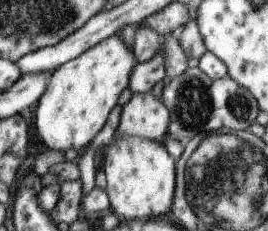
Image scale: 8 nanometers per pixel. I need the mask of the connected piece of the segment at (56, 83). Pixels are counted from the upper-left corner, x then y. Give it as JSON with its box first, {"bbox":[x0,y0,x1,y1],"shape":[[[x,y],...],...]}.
{"bbox":[35,35,136,153],"shape":[[[112,35],[57,68],[38,100],[35,120],[39,141],[48,149],[64,153],[72,148],[88,147],[106,124],[120,94],[128,89],[130,74],[136,64],[132,49],[124,40]]]}

